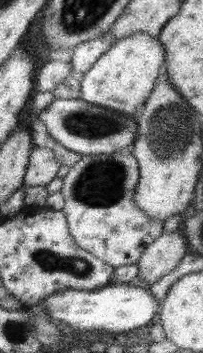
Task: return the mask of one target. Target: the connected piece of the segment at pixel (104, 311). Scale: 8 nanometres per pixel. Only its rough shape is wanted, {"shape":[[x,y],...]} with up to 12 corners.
{"shape":[[136,282],[48,295],[39,305],[77,331],[134,329],[161,301]]}

